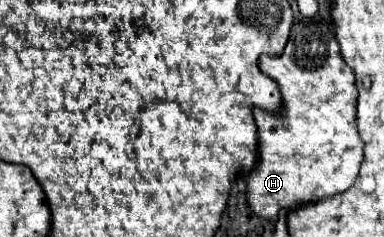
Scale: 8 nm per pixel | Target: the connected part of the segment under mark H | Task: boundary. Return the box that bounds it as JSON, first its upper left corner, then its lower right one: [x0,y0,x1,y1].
[241,20,363,220]

